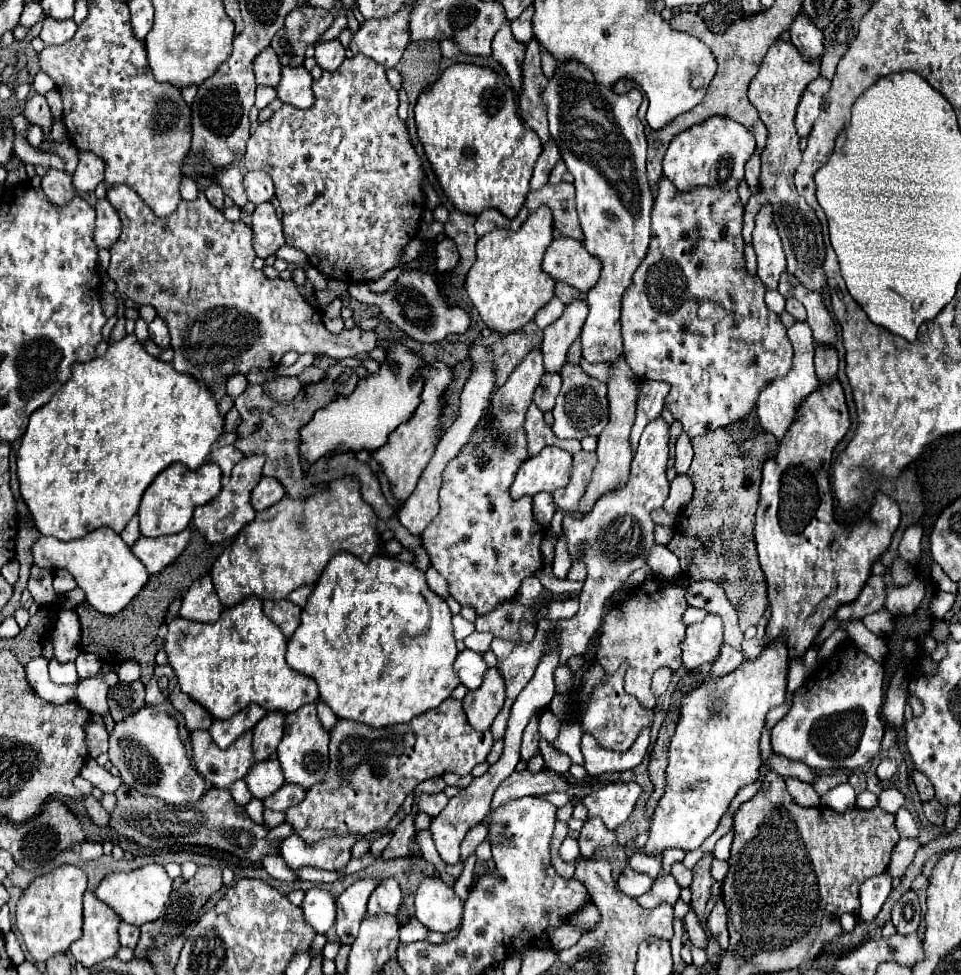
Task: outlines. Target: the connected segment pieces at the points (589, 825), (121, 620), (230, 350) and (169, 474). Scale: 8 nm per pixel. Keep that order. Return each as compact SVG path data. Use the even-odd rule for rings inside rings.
M588 819L588 821L584 821L578 843L580 843L582 855L592 857L598 847L606 847L606 845L616 843L616 835L614 835L614 831L608 831L600 819Z
M196 533L190 541L190 545L186 547L186 551L166 569L162 569L158 575L150 575L148 583L140 589L140 593L136 595L136 599L132 599L132 603L128 603L128 607L124 607L124 611L120 611L120 615L100 615L96 609L92 609L86 601L82 605L78 605L78 617L80 617L80 625L82 625L82 639L80 639L80 651L84 653L94 653L102 663L108 663L112 667L118 667L120 663L134 659L140 663L142 667L142 675L140 681L148 683L152 679L152 671L156 667L156 653L162 649L162 639L158 637L160 625L166 621L166 611L168 605L180 597L194 579L206 575L214 563L214 557L218 557L222 553L222 545L218 547L208 547L208 543L204 543L204 537L200 533Z
M126 185L112 187L106 199L118 211L122 221L122 233L110 247L112 259L108 275L114 279L122 295L134 299L138 305L152 305L158 311L158 317L166 321L172 337L172 365L176 371L188 373L200 383L210 385L222 375L248 375L250 369L278 367L286 351L344 359L364 357L376 347L376 333L360 329L358 323L352 329L344 327L340 333L332 335L324 327L322 313L304 301L292 279L268 279L262 271L252 269L252 261L256 259L256 253L252 251L252 229L242 221L228 221L220 209L208 203L202 191L194 201L180 201L178 209L168 217L156 217L148 211L136 191Z
M174 463L166 467L144 491L142 503L140 503L140 533L144 537L160 537L160 535L174 535L178 531L184 531L190 521L194 507L210 503L220 493L220 479L222 471L216 467L216 463L204 463L198 469L186 469L180 463Z

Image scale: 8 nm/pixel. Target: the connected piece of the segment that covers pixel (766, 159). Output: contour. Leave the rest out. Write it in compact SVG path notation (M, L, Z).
M776 41L774 47L768 49L756 77L748 87L748 99L758 109L760 119L768 129L768 143L762 151L762 175L760 189L754 195L772 195L770 203L774 205L774 221L778 225L788 267L786 271L794 275L806 289L822 291L826 287L826 275L822 271L822 263L826 257L822 227L816 213L808 207L808 203L798 195L792 179L794 171L802 161L802 153L798 147L798 135L794 129L796 107L808 83L812 83L820 75L820 61L808 63L800 57L798 49L788 41Z

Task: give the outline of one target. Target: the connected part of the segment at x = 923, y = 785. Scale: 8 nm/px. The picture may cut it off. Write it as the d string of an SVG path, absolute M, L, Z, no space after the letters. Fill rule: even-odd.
M914 769L914 771L912 771L912 781L914 781L916 791L918 791L918 797L920 797L922 801L928 801L928 799L934 797L934 787L932 787L930 779L928 779L924 773L920 773L920 771Z

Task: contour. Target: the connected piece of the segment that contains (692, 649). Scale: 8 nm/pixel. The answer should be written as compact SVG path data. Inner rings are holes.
M708 615L704 621L688 625L686 637L680 643L682 661L686 669L696 669L704 663L712 663L720 655L722 645L722 619Z

